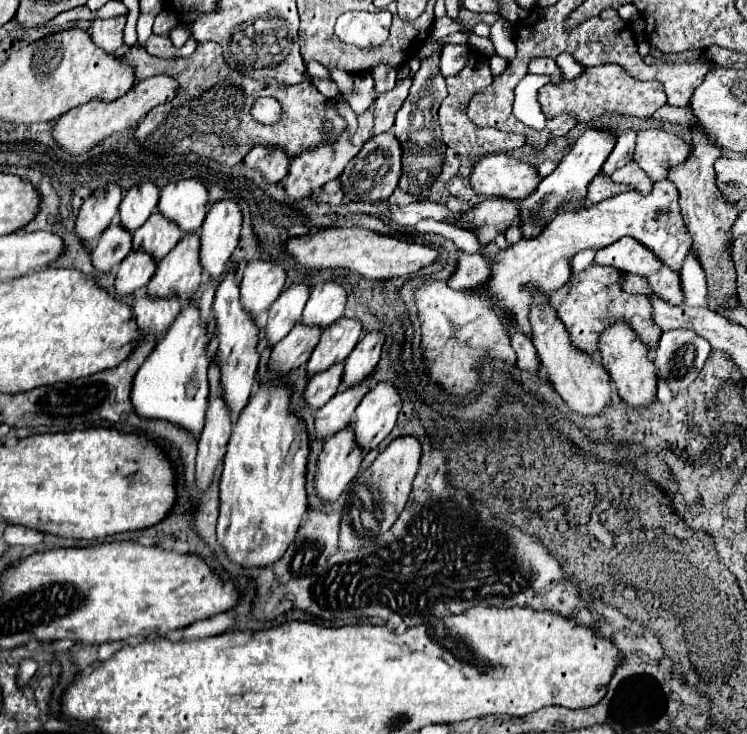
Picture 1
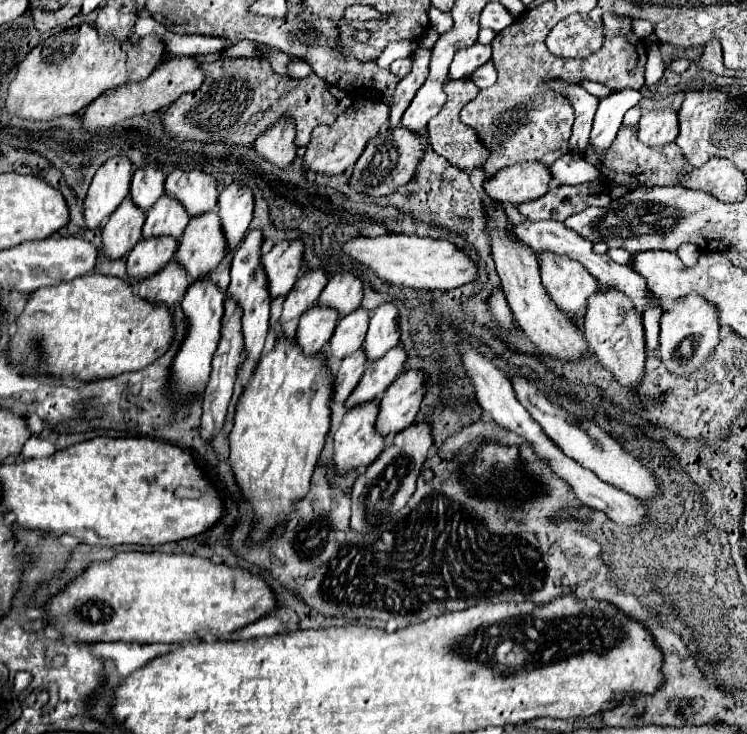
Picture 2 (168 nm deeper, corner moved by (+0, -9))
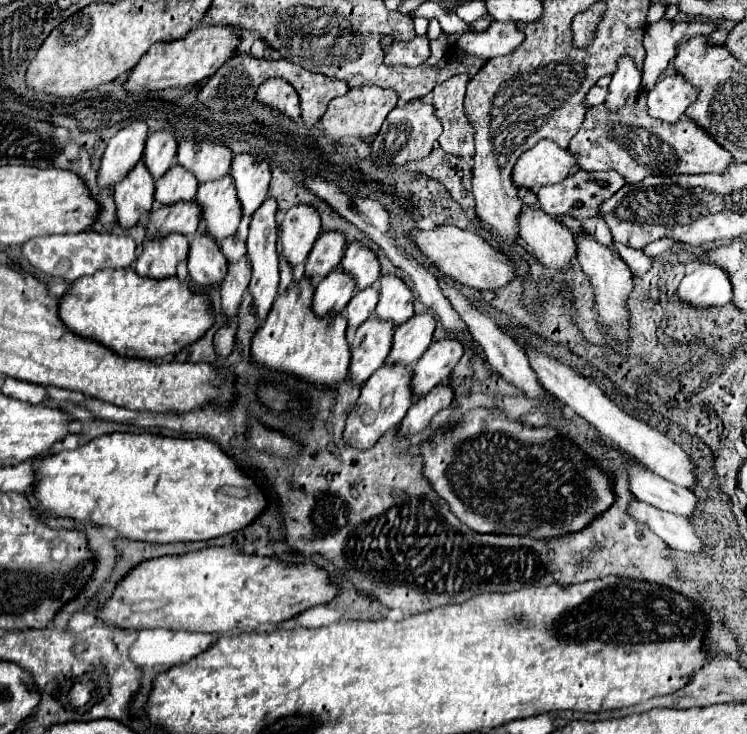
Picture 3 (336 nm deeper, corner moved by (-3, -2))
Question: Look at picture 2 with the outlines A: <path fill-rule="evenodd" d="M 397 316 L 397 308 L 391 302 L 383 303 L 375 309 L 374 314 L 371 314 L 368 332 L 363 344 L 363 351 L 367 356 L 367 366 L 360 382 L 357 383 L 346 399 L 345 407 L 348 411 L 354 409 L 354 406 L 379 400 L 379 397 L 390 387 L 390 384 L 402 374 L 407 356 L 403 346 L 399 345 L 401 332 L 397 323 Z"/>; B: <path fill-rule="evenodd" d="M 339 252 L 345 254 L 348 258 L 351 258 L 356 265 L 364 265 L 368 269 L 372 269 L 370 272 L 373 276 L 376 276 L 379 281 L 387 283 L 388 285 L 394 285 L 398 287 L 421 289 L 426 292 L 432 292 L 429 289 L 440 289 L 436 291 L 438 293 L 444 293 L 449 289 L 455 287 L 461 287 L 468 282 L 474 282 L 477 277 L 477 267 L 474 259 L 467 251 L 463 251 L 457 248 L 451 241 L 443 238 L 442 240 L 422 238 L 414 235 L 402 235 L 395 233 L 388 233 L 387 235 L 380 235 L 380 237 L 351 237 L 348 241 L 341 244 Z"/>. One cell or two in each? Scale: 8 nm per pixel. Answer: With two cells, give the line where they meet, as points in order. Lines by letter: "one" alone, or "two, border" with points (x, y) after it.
A: two, border (398, 343), (379, 358), (367, 363)
B: one

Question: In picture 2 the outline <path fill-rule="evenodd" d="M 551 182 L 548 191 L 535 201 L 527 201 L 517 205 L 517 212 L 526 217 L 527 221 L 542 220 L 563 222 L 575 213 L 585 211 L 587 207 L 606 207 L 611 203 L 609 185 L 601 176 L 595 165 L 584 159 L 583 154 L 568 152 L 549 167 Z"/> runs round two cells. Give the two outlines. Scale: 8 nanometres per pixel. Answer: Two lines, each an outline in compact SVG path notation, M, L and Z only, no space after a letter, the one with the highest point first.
M568 152L549 167L551 182L549 192L559 185L581 185L582 183L605 182L595 165L584 159L583 154Z
M606 182L559 185L553 192L547 191L535 201L517 205L517 212L527 221L542 220L563 222L587 207L606 207L611 203L609 185Z

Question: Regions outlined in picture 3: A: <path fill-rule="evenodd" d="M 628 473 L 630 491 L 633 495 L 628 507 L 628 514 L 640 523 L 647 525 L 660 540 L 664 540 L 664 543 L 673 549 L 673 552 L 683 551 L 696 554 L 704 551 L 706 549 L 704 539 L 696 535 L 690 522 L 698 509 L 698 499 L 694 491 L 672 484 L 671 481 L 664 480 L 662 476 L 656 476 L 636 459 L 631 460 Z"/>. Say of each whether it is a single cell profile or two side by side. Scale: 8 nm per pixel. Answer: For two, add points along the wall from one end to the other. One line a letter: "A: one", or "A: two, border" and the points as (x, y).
A: two, border (633, 498), (635, 497), (659, 509), (676, 515), (682, 515), (689, 519)

